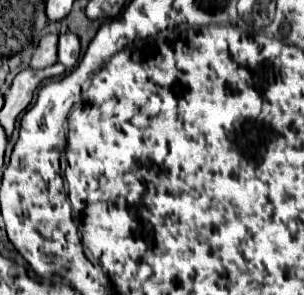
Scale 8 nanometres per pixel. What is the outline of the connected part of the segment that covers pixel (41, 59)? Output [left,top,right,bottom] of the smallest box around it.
[30,34,58,70]

